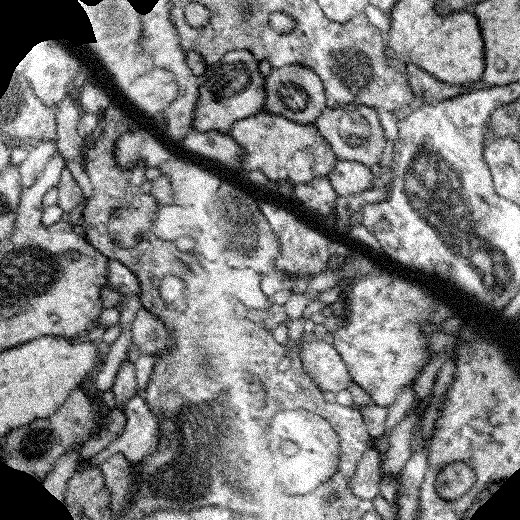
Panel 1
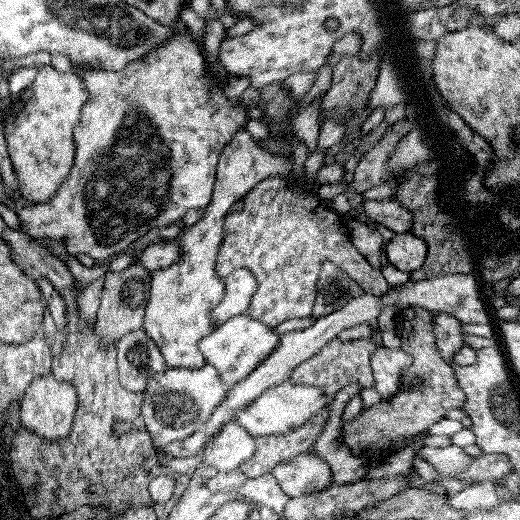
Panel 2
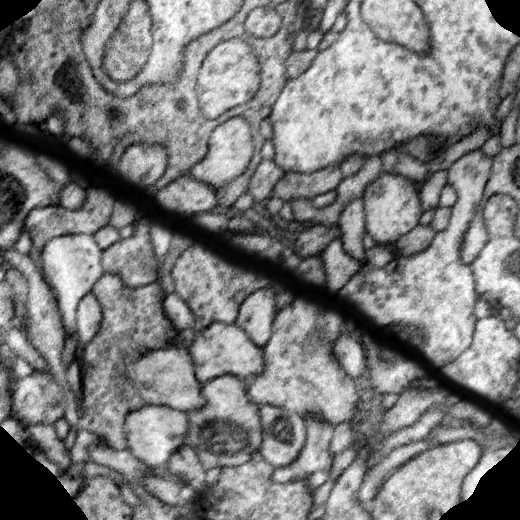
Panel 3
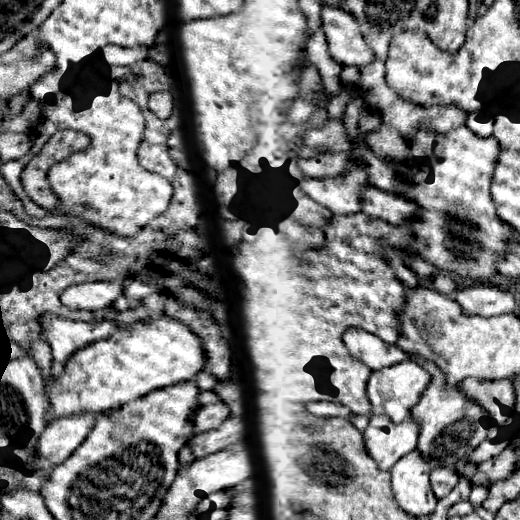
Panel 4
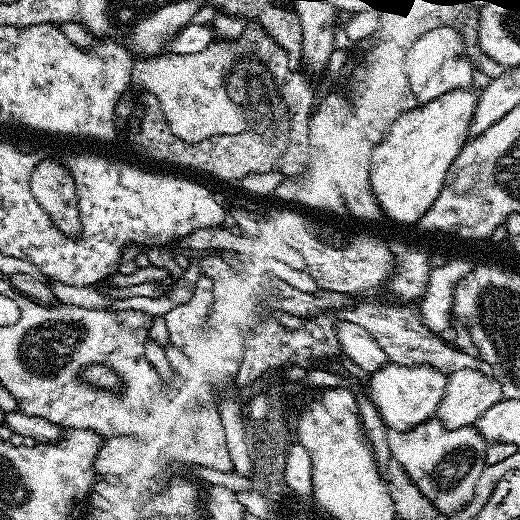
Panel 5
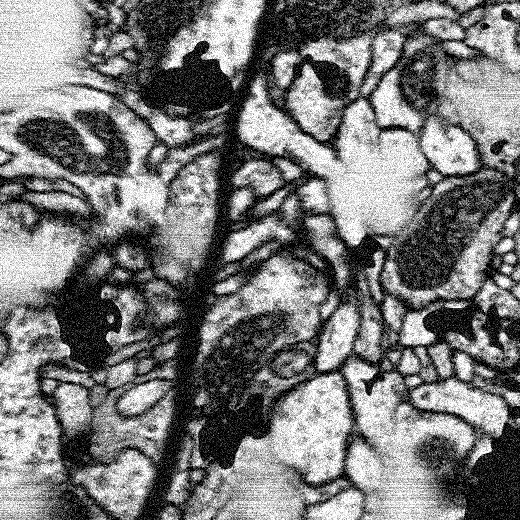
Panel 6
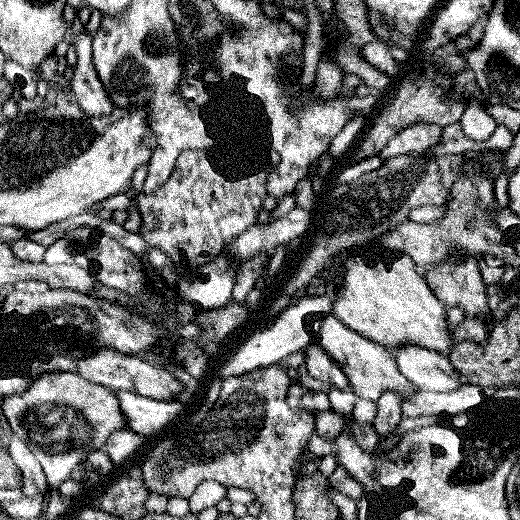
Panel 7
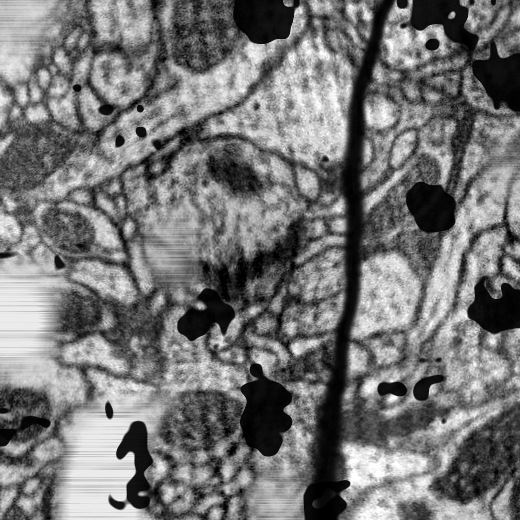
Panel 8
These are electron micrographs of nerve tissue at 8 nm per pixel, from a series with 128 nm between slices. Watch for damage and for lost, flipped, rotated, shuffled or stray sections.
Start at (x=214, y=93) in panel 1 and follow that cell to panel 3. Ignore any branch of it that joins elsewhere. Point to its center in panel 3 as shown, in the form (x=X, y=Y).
(x=224, y=431)

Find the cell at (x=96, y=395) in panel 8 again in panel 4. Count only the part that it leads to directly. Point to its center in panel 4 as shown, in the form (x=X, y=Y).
(x=383, y=444)

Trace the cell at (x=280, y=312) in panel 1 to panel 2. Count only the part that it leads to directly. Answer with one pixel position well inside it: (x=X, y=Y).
(x=389, y=213)

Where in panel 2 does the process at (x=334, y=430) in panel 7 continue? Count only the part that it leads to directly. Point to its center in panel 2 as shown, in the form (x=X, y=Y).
(x=466, y=357)

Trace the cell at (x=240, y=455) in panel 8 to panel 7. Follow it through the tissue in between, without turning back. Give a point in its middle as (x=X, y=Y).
(x=210, y=494)

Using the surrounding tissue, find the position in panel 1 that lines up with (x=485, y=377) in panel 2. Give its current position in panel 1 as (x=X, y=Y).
(x=90, y=279)

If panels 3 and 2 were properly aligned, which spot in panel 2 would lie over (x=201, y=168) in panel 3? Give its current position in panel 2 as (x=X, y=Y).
(x=411, y=185)

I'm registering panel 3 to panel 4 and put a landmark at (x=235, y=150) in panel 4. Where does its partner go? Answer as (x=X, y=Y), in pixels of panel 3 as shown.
(x=305, y=161)

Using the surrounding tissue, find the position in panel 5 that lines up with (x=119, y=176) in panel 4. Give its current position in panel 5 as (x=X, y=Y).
(x=250, y=115)

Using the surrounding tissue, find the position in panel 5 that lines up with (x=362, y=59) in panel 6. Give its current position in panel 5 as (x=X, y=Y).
(x=375, y=508)

